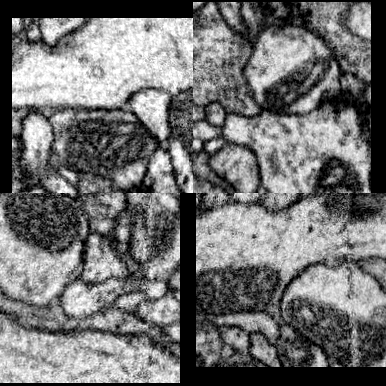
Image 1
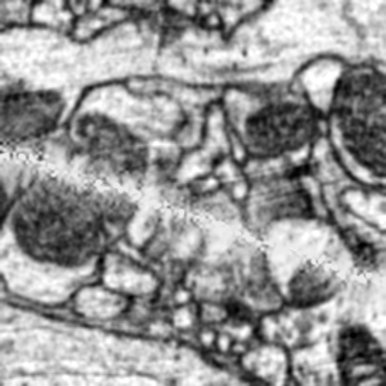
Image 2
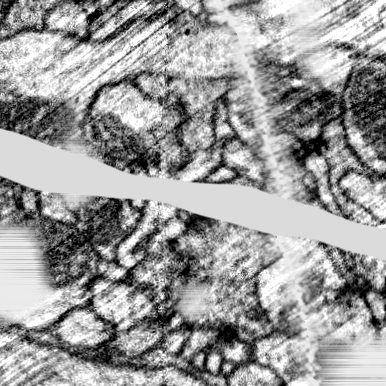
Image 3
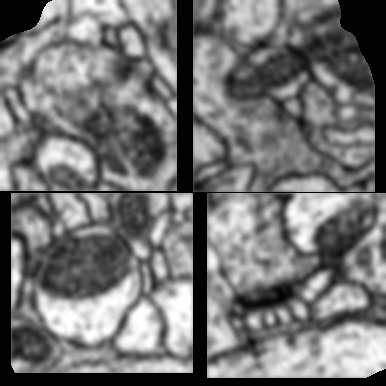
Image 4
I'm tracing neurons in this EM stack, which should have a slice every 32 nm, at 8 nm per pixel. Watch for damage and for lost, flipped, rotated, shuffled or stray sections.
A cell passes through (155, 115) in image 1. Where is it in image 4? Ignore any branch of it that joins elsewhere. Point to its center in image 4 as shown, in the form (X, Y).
(250, 10)

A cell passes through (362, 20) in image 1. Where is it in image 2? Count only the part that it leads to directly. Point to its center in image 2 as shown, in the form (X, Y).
(380, 209)

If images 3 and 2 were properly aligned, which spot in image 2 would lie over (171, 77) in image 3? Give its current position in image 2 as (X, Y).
(161, 80)

